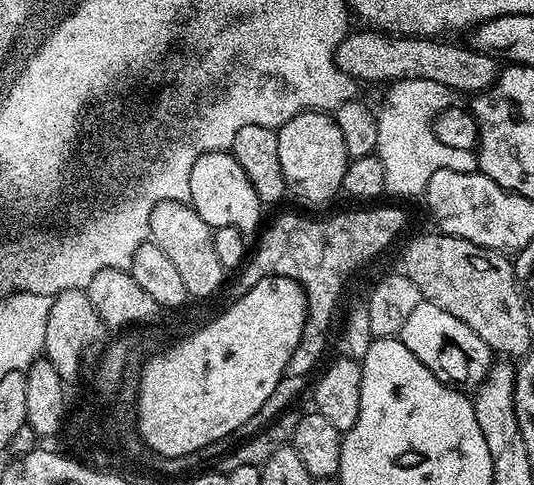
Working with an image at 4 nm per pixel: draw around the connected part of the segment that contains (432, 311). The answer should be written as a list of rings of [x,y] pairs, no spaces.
[[[428,301],[412,310],[403,323],[399,338],[411,353],[415,353],[415,357],[419,357],[419,361],[423,361],[423,365],[427,365],[427,369],[431,369],[431,373],[435,373],[435,377],[450,385],[466,383],[469,389],[476,389],[495,362],[495,352],[485,344],[483,337],[479,337],[479,333],[475,333],[475,329],[471,329],[471,325],[463,325],[459,317],[451,317],[447,309],[439,309],[439,305]]]

